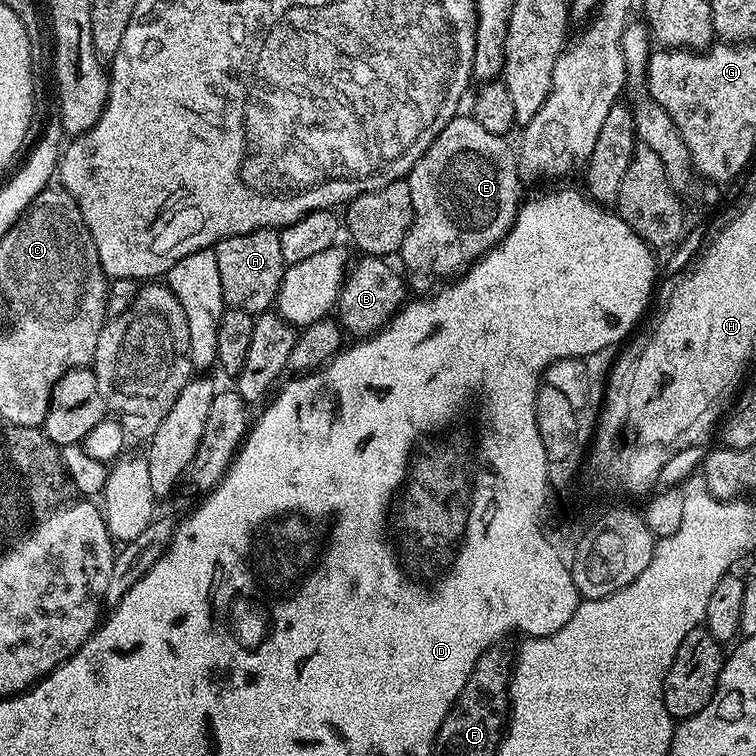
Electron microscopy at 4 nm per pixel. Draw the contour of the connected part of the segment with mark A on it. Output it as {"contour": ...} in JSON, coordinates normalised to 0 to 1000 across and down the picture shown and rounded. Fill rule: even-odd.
{"contour":[[[348,302],[331,310],[290,317],[283,332],[288,341],[288,364],[294,366],[294,389],[300,406],[343,415],[364,403],[378,353],[366,303]]]}

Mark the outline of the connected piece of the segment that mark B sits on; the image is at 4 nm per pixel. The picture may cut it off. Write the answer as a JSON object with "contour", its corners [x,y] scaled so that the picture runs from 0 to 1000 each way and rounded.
{"contour":[[[483,337],[475,343],[472,349],[470,345],[462,353],[455,373],[450,377],[450,393],[442,398],[442,413],[456,440],[467,439],[467,446],[485,447],[503,438],[534,406],[542,386],[536,366],[529,366],[513,351],[512,343]]]}

